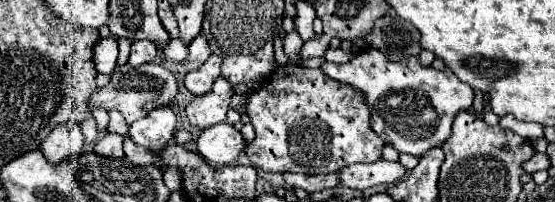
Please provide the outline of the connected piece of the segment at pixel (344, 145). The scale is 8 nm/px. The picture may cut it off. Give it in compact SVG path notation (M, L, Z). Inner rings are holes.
M286 64L272 72L266 84L248 98L248 116L256 132L256 140L246 148L246 154L254 168L266 172L298 172L298 174L330 174L356 162L378 162L382 158L384 142L370 128L370 110L364 104L364 96L342 84L326 78L322 70L304 68L300 64Z

